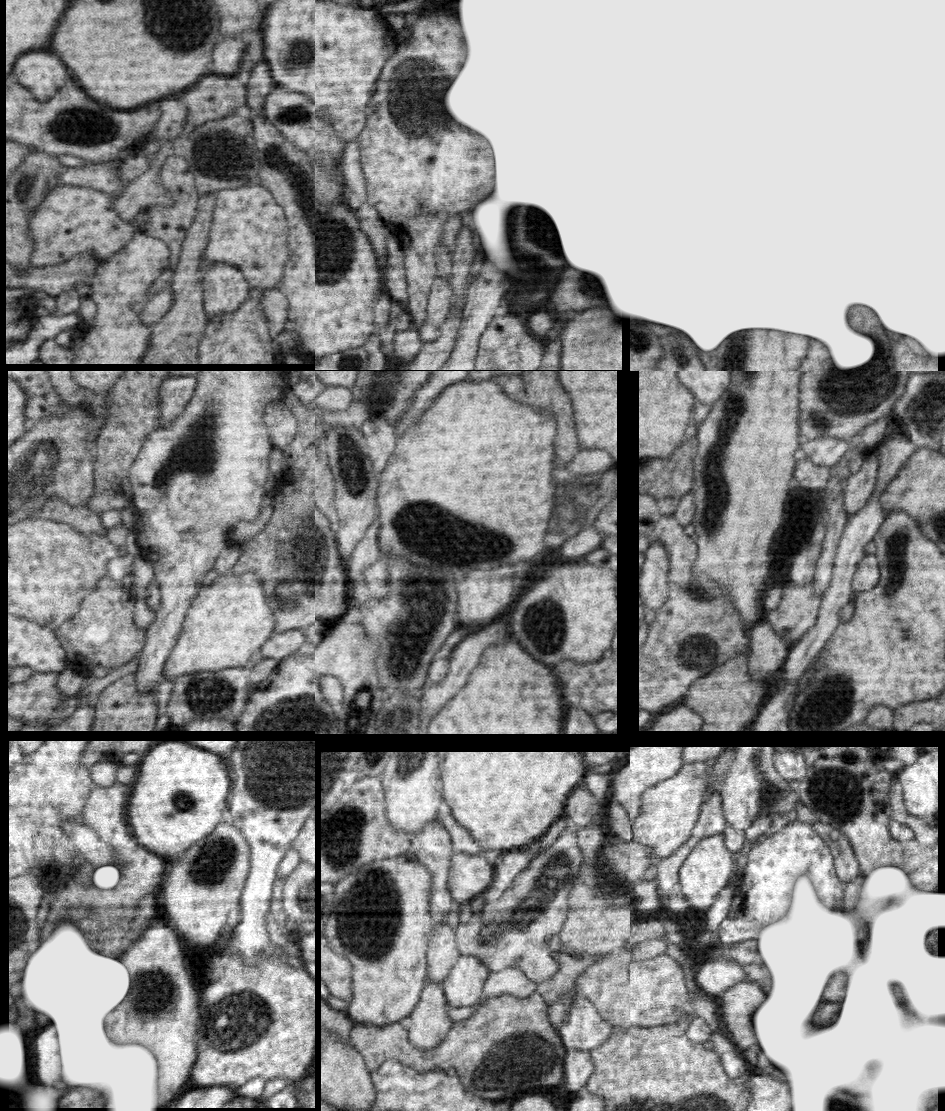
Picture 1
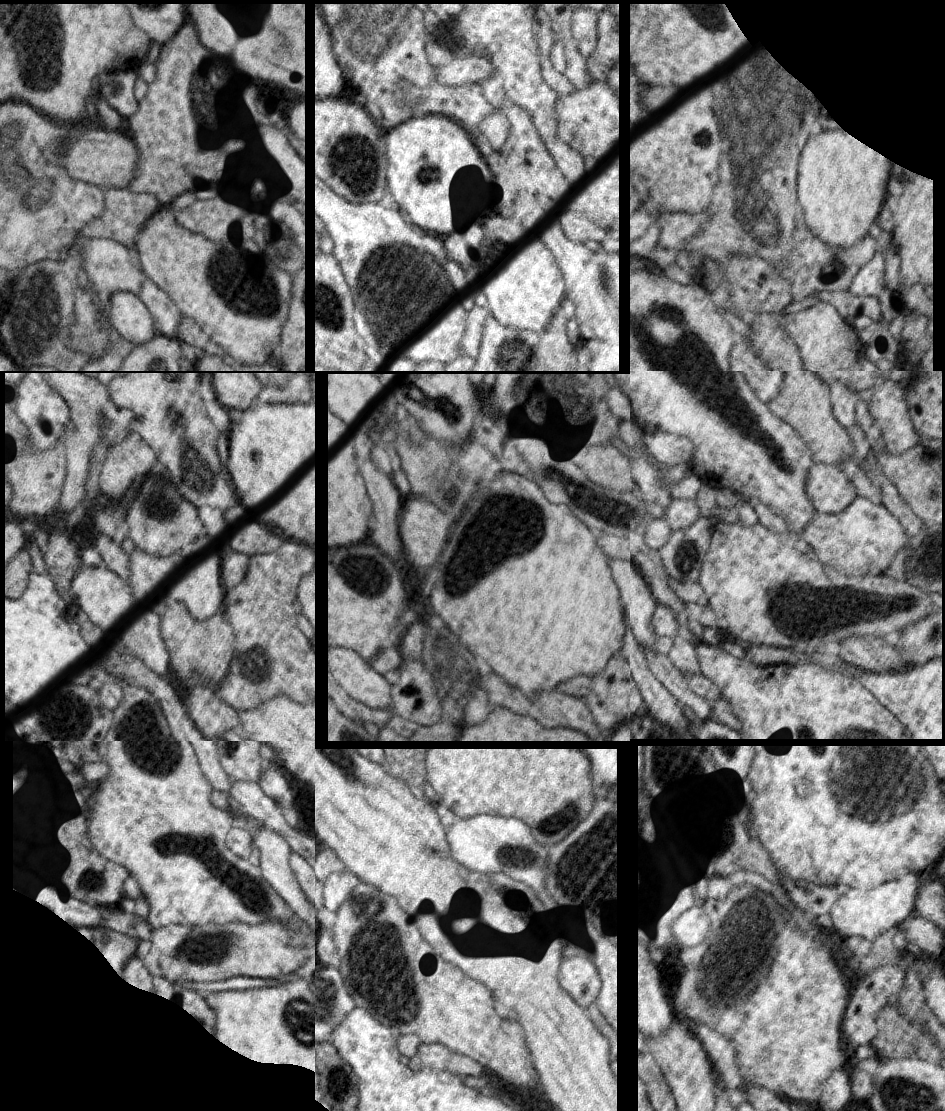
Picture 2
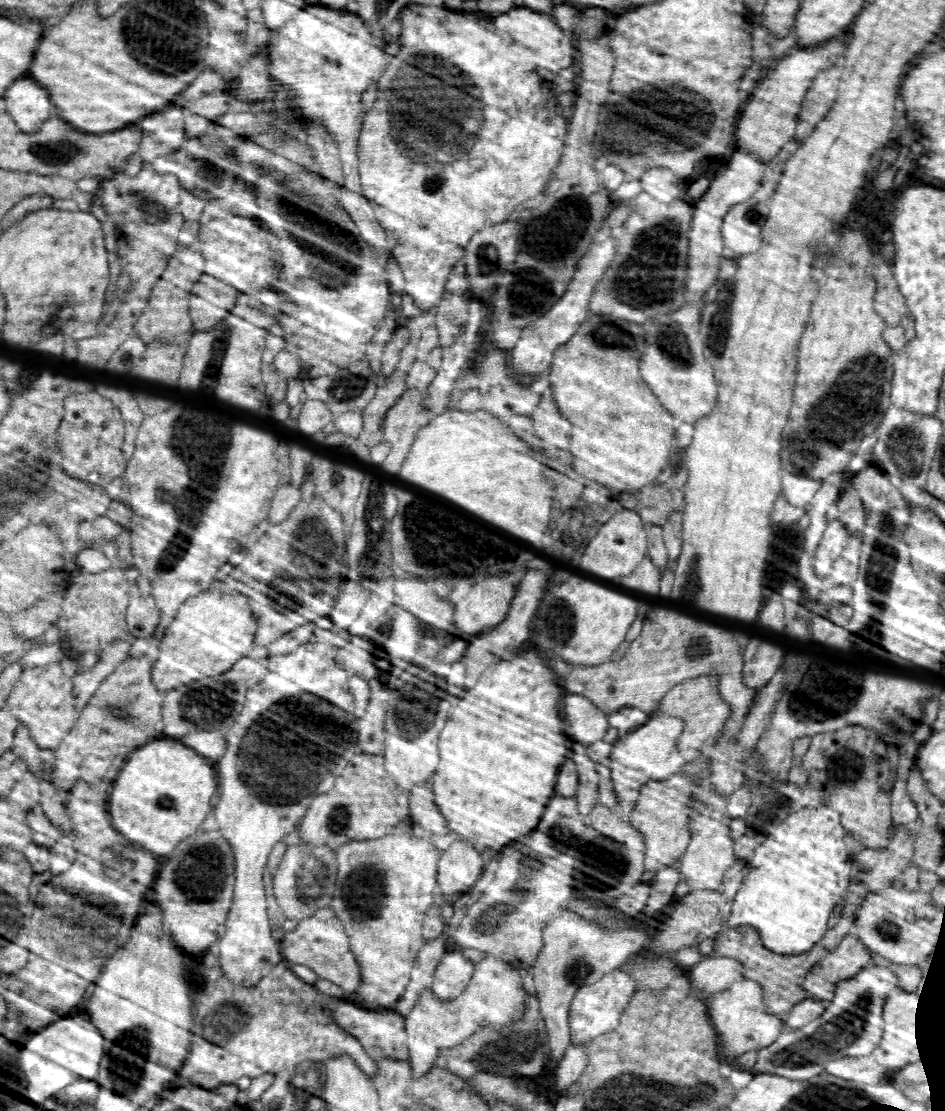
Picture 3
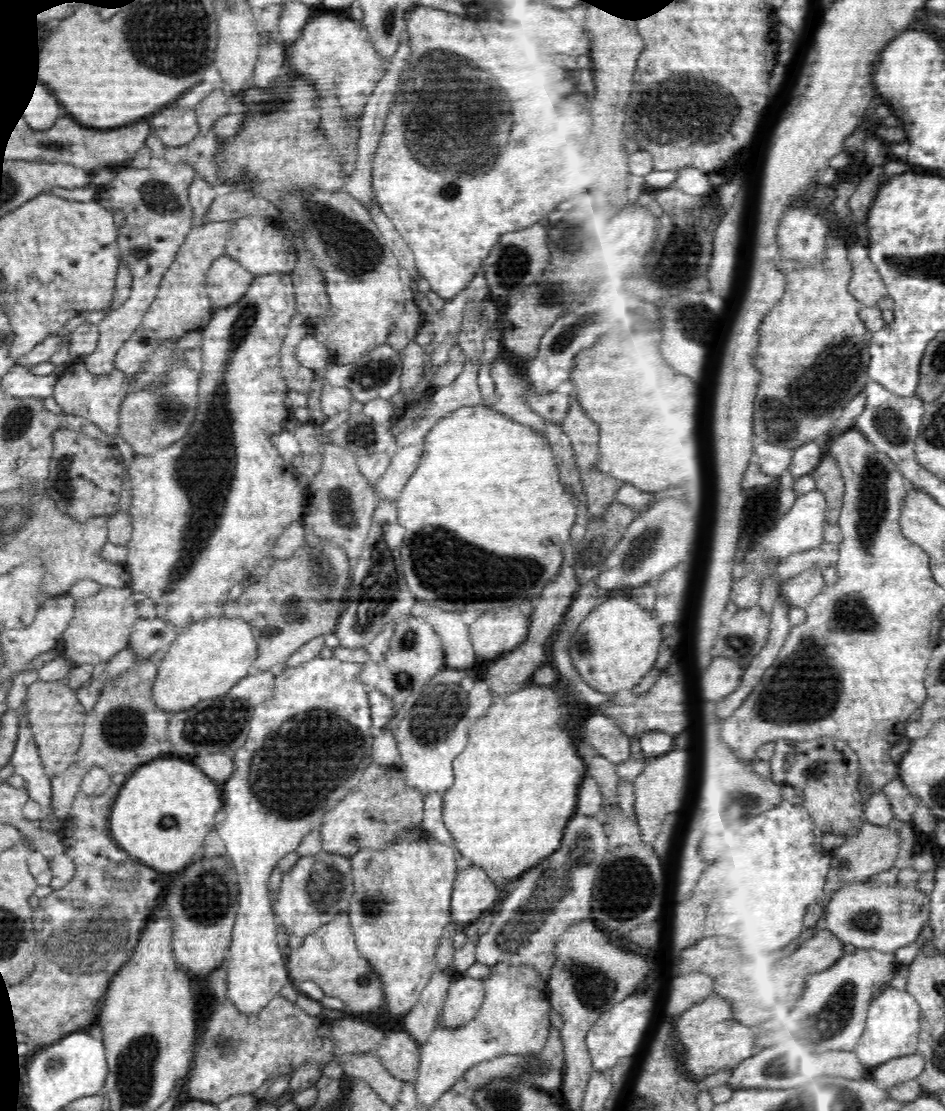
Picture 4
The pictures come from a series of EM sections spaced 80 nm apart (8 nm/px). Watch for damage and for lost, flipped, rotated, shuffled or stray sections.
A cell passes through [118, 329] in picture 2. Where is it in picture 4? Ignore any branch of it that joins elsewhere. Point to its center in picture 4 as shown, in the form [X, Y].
[466, 998]

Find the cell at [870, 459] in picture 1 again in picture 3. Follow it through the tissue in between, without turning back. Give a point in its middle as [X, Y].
[837, 535]

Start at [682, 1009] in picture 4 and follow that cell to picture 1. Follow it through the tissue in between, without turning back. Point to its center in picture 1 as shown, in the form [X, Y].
[715, 977]

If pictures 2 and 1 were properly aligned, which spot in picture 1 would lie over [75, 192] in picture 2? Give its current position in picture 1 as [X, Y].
[389, 1098]

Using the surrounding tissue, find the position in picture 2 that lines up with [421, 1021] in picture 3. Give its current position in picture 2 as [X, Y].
[107, 258]

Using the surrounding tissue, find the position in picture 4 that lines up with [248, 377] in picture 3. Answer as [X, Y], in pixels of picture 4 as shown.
[266, 363]

